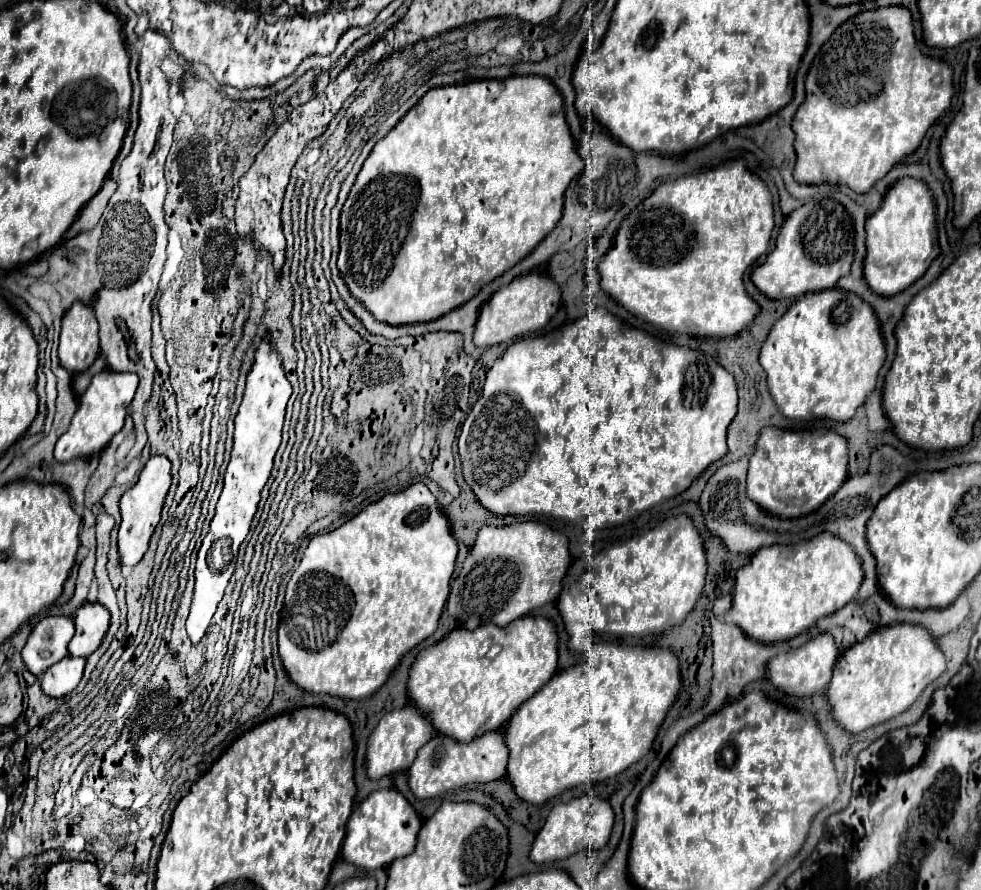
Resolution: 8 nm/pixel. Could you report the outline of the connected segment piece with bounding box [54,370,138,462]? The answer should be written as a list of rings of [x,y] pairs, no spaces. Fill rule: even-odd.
[[[102,370],[96,374],[86,388],[86,392],[80,396],[78,410],[68,426],[68,430],[58,438],[56,442],[56,460],[58,462],[70,462],[76,458],[86,458],[92,454],[100,454],[108,446],[114,434],[118,434],[124,426],[128,406],[134,398],[134,392],[138,388],[138,376],[134,372],[114,372],[114,370]]]

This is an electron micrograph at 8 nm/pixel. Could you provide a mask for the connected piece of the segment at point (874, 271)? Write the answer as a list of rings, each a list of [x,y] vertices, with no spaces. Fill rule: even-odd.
[[[900,178],[882,206],[866,222],[864,280],[878,296],[894,296],[914,284],[938,256],[936,206],[930,188],[918,178]]]

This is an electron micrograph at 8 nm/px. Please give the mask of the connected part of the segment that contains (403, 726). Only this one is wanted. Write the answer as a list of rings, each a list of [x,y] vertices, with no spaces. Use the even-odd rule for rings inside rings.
[[[404,706],[400,710],[392,710],[376,724],[376,728],[368,736],[368,750],[366,750],[366,770],[370,778],[390,776],[394,772],[404,772],[414,762],[414,756],[422,744],[426,744],[434,734],[432,722],[414,706]]]

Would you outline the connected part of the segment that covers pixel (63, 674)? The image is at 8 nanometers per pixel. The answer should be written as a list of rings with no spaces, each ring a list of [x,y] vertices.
[[[72,656],[62,658],[40,676],[42,692],[50,698],[62,698],[70,694],[82,680],[84,664],[86,658],[72,658]]]

